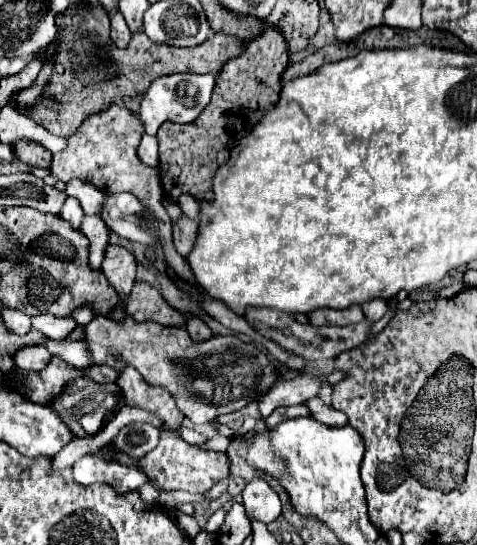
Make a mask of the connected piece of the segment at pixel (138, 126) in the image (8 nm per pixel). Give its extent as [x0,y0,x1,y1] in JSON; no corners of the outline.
[51,105,192,279]

